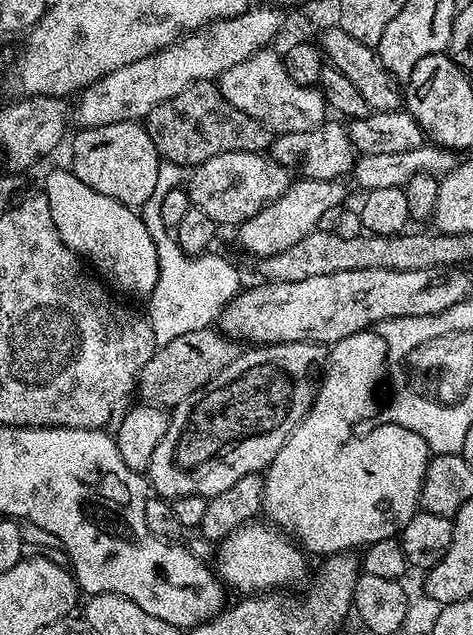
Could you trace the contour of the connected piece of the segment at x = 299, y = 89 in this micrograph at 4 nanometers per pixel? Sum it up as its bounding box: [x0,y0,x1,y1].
[218,49,326,135]

